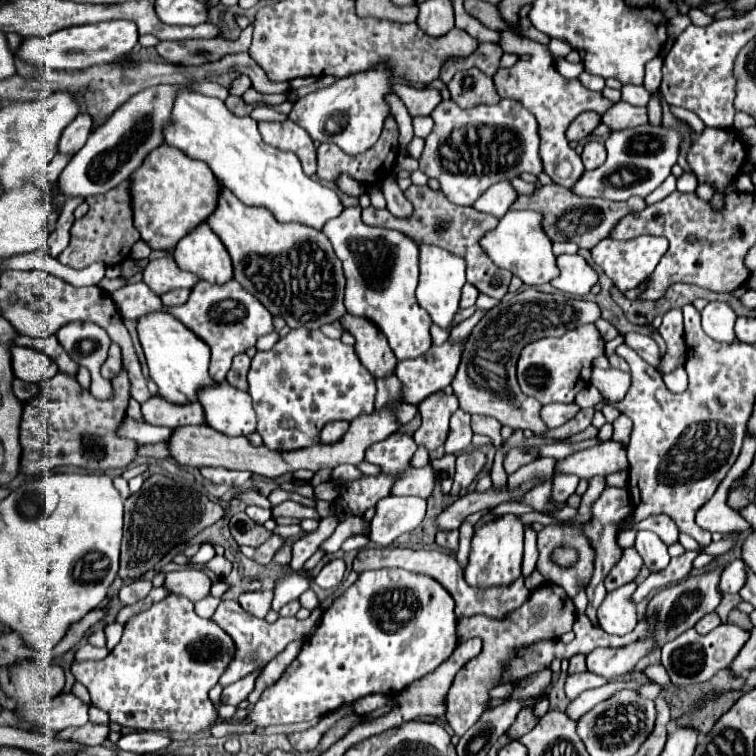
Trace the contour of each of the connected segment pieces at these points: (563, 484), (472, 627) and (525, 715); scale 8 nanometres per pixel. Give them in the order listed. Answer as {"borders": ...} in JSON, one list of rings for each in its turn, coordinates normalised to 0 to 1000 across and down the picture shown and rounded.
{"borders":[[[[738,628],[730,639],[730,655],[728,655],[728,665],[730,668],[743,668],[759,649],[765,642],[765,631],[759,628]]],[[[722,771],[717,779],[709,779],[701,784],[696,800],[688,806],[680,806],[675,816],[667,819],[651,819],[643,813],[627,813],[627,816],[614,816],[606,821],[606,845],[622,845],[622,843],[635,843],[640,856],[632,869],[619,874],[608,890],[603,893],[603,901],[593,917],[593,940],[590,951],[593,959],[601,964],[606,975],[611,975],[630,954],[632,948],[643,940],[646,935],[646,911],[659,906],[661,893],[664,893],[664,874],[675,872],[680,866],[680,858],[688,853],[704,853],[714,845],[738,845],[741,840],[757,835],[762,819],[762,803],[757,792],[749,787],[749,782],[741,774]]],[[[696,935],[696,938],[690,938],[688,943],[685,943],[685,948],[683,948],[683,954],[680,954],[680,959],[675,959],[675,964],[672,964],[672,975],[675,978],[685,978],[685,975],[690,975],[693,970],[698,970],[706,959],[712,956],[712,951],[704,946],[704,938],[701,935]]]]}

